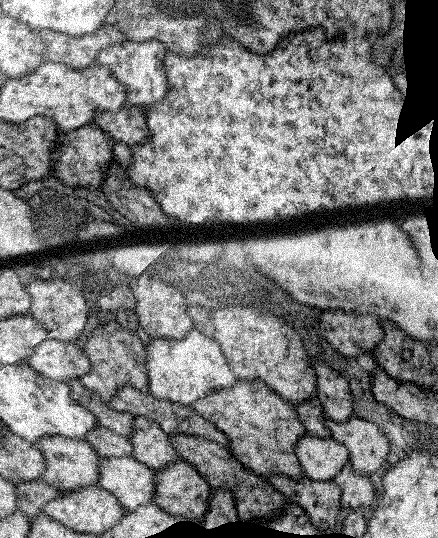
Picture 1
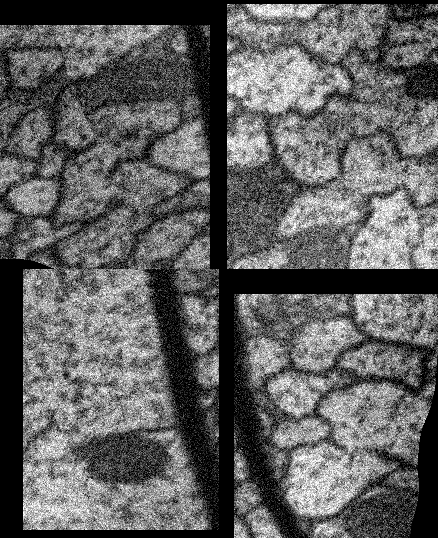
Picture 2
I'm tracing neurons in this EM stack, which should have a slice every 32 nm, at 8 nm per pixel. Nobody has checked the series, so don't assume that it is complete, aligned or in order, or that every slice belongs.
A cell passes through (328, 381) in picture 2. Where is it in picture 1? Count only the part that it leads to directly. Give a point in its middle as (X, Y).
(21, 341)

